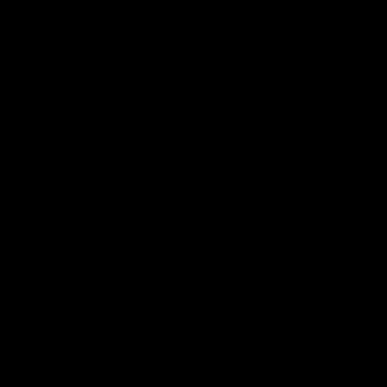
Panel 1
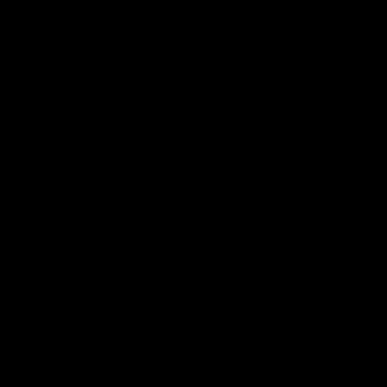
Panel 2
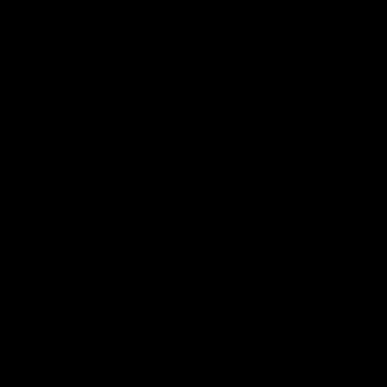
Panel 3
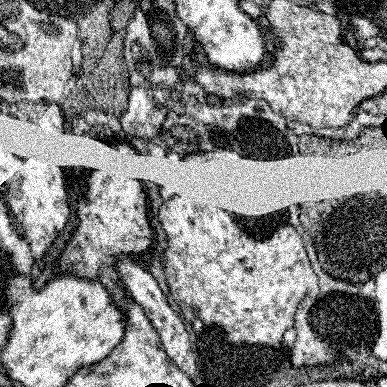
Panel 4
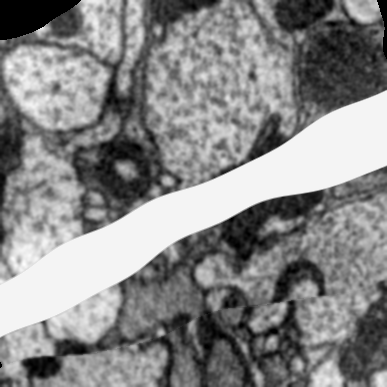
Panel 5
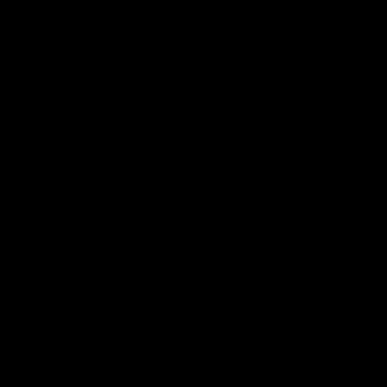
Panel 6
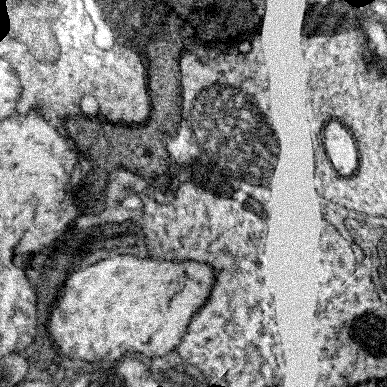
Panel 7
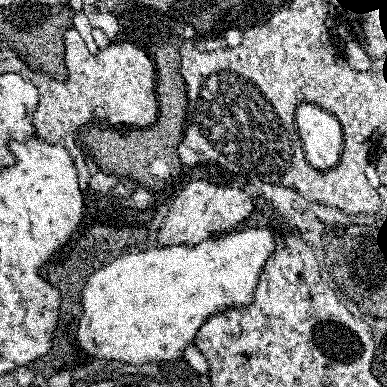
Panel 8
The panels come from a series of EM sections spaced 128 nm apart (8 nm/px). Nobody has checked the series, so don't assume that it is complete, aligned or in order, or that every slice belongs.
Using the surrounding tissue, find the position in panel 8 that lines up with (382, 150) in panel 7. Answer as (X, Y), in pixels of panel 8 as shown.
(362, 133)

